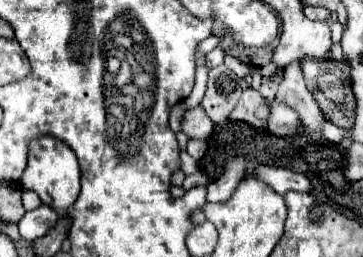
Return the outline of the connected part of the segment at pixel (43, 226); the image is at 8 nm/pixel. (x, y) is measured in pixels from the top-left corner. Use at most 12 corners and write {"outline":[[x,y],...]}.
{"outline":[[38,206],[18,222],[24,240],[42,238],[58,220],[50,206]]}

